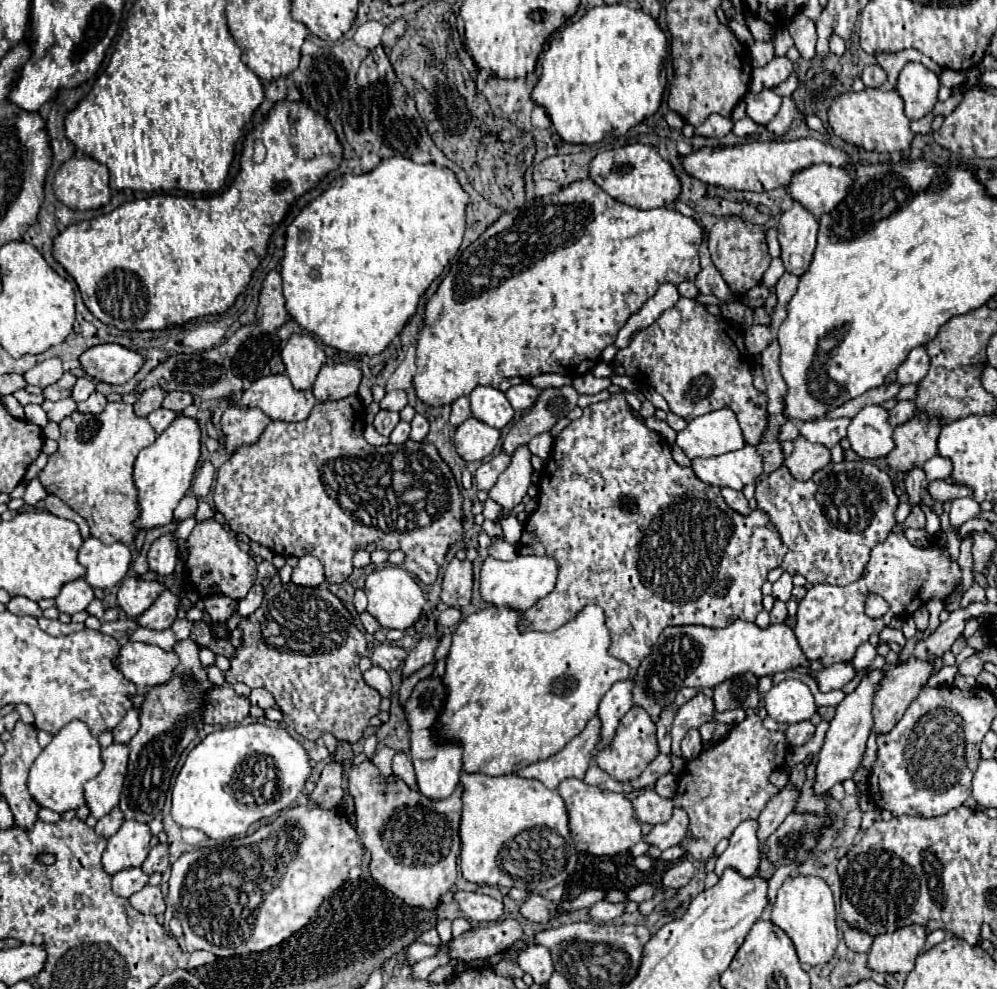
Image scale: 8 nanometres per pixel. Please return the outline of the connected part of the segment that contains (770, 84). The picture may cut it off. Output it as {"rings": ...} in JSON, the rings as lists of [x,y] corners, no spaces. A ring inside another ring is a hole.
{"rings":[[[783,56],[783,58],[773,58],[767,66],[755,68],[751,76],[751,86],[749,92],[761,92],[767,88],[775,88],[781,82],[785,82],[793,72],[793,64]]]}

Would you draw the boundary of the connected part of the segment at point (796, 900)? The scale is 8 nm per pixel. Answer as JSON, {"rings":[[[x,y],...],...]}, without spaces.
{"rings":[[[793,876],[783,882],[777,892],[777,900],[773,904],[771,922],[785,930],[785,934],[793,940],[797,948],[799,962],[803,966],[817,966],[825,964],[833,958],[839,938],[837,938],[837,924],[835,924],[835,904],[833,894],[827,882],[817,876]]]}

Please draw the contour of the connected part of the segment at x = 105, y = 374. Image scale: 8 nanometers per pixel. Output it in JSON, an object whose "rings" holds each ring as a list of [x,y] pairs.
{"rings":[[[99,344],[85,350],[79,362],[95,380],[107,384],[125,384],[141,370],[145,358],[137,350],[121,344]]]}

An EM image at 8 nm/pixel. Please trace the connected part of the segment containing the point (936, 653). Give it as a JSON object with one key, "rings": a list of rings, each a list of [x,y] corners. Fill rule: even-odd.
{"rings":[[[971,602],[965,608],[957,608],[955,612],[949,614],[947,622],[941,622],[941,626],[933,634],[929,634],[925,640],[921,640],[915,646],[913,654],[917,658],[923,658],[923,660],[939,658],[963,634],[965,624],[973,618],[979,618],[979,616],[981,616],[981,604],[979,602]]]}

